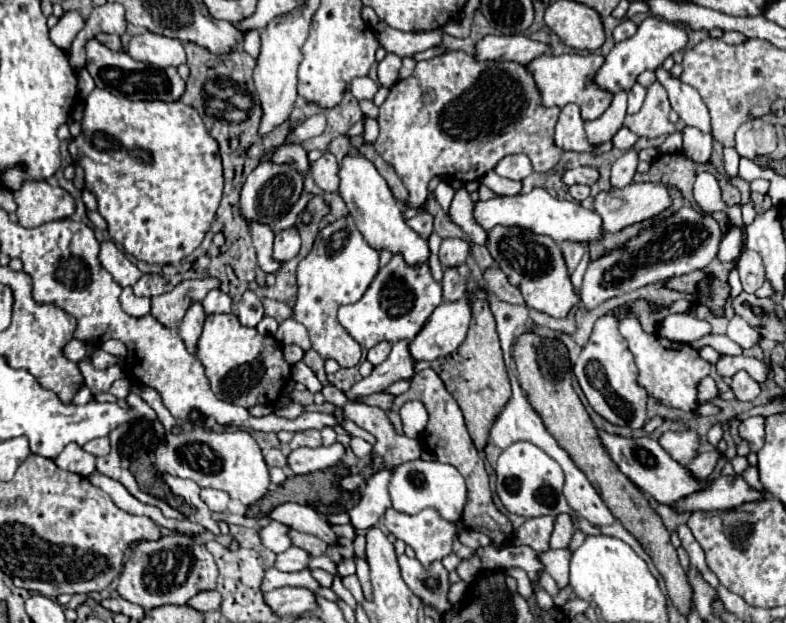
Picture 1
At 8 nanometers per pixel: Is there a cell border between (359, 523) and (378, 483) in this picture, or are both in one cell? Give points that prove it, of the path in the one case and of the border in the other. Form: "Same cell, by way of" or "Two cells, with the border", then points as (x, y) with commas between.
Same cell, by way of (372, 504)

